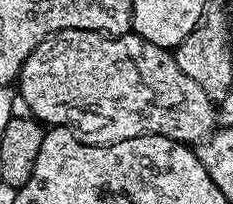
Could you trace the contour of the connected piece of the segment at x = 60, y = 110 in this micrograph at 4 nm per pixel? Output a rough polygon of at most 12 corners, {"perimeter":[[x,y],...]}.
{"perimeter":[[65,29],[16,89],[43,126],[201,143],[215,102],[133,31]]}

